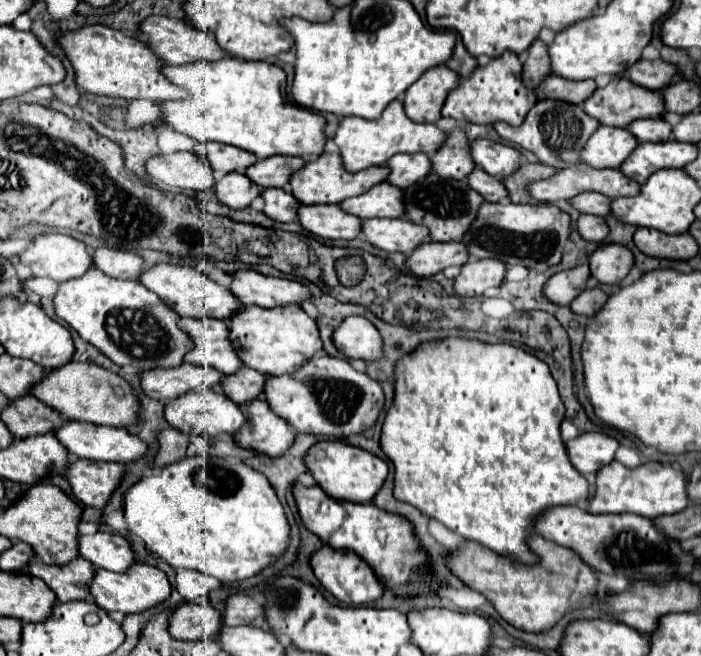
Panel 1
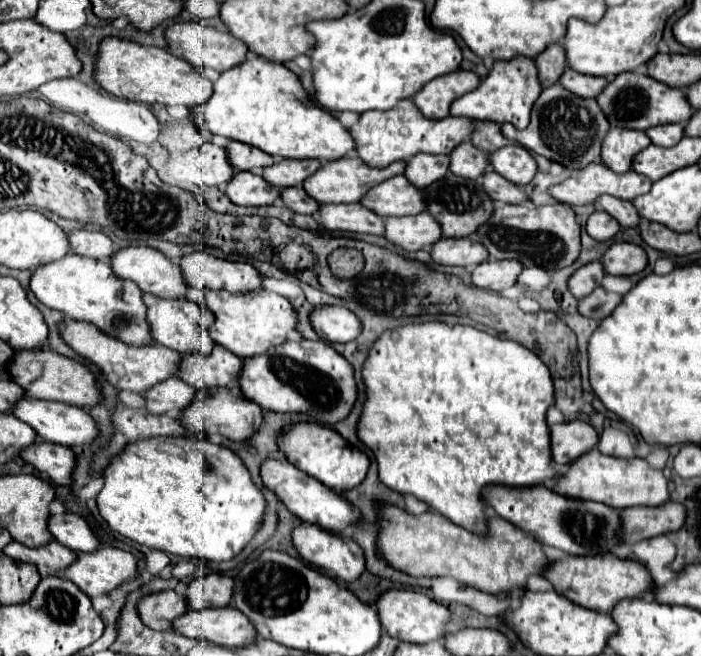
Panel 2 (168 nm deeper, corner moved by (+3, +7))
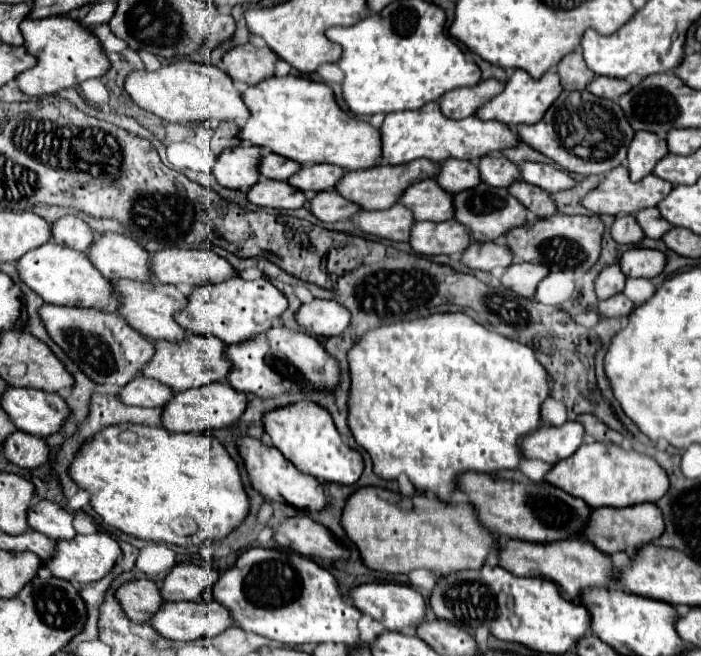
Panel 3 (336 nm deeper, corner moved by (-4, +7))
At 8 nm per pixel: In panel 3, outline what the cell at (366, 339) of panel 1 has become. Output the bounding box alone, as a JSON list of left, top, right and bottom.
[296,299,350,337]

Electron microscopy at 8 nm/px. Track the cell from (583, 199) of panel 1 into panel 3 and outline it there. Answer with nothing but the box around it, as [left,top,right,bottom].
[636,207,672,239]

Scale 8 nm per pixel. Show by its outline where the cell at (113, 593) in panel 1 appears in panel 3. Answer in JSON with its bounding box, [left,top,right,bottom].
[44,533,122,583]

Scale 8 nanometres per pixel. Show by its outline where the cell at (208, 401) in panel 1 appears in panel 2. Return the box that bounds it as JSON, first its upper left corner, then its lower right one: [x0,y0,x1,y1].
[145,377,197,415]

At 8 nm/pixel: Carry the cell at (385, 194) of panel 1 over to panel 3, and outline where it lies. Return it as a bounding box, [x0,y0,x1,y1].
[400,179,454,223]

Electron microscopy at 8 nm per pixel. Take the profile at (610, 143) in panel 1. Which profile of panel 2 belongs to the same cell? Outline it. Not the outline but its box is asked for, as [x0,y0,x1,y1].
[601,127,649,173]

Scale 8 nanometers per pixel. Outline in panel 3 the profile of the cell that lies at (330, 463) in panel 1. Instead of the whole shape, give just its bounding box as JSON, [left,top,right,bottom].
[262,401,364,485]

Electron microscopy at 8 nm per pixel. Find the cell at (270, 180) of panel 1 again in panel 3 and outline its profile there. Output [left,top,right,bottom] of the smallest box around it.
[288,165,344,191]

